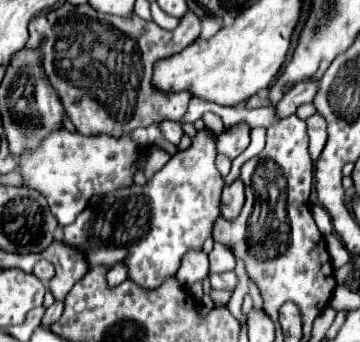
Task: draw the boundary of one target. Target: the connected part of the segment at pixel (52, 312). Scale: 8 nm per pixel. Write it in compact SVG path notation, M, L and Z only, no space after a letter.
M57 302L57 304L49 306L45 310L45 316L43 316L43 326L51 326L53 322L57 322L61 318L61 314L63 314L63 302Z

